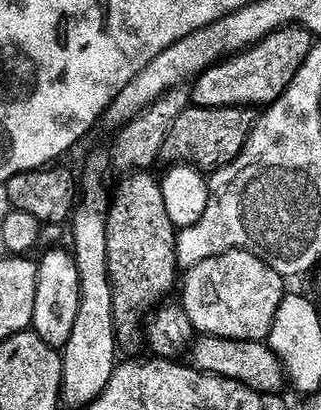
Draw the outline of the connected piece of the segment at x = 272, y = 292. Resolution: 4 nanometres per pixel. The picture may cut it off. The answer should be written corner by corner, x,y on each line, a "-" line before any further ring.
231,250
226,254
219,254
218,256
211,258
210,260
202,260
202,264
197,266
187,267
185,276
182,278
182,286
184,282
184,298
182,297
182,305
184,311
190,316
192,321
193,331
200,334
213,334
214,336
222,336
223,338
233,338
234,340
250,340
251,342
263,342
267,339
269,332
272,331
272,325
274,324
274,316
278,312
278,308
282,304
286,293
286,280
278,272
274,272
274,268
270,268
262,260
258,260
258,256
254,256
250,252
245,250

